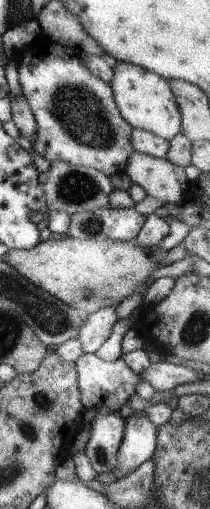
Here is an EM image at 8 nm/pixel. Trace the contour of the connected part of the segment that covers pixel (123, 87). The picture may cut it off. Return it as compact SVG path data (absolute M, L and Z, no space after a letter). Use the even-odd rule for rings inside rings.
M113 62L114 74L109 85L121 117L132 128L139 128L167 140L180 133L182 117L169 82L159 74L127 62Z

